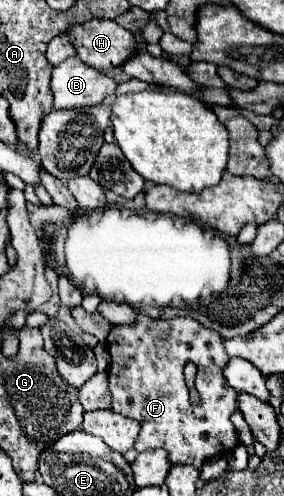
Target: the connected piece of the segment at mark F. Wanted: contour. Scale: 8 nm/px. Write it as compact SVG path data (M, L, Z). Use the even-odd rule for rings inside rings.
M141 314L141 320L133 324L111 328L107 350L111 354L109 390L113 394L113 410L141 424L135 442L137 452L163 448L171 464L181 462L201 468L207 458L229 452L239 444L237 430L233 430L231 422L237 392L221 376L229 356L223 348L223 338L215 330L199 326L193 318L163 320ZM187 362L197 366L195 390L201 396L199 406L191 404L183 378Z

